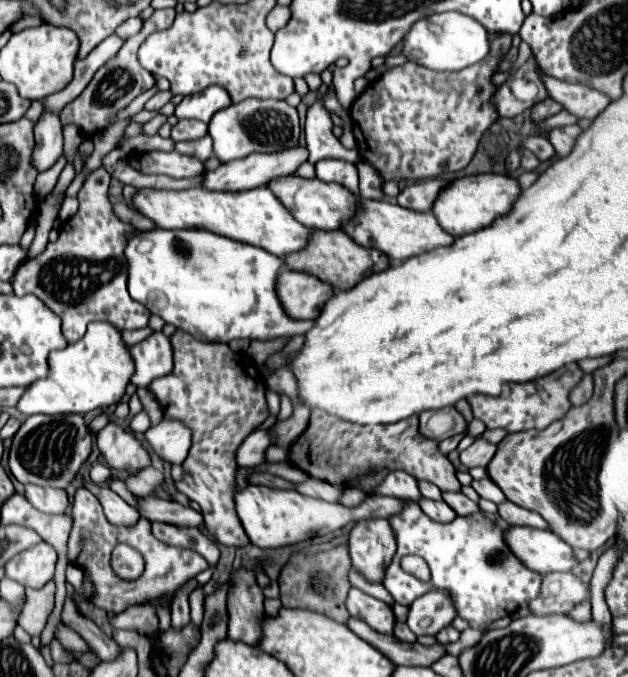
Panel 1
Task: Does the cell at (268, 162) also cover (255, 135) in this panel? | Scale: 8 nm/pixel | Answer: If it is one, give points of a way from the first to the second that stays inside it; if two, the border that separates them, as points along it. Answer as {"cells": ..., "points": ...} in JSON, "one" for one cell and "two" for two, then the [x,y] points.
{"cells":"two","points":[[222,163],[229,163],[233,160],[243,159],[245,156],[256,154],[257,152],[277,153],[280,151],[288,150],[292,147],[299,146]]}

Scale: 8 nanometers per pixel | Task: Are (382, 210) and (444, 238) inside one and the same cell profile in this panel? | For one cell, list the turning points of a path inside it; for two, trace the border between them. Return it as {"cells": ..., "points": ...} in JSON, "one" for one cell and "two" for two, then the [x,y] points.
{"cells":"one","points":[[413,221]]}

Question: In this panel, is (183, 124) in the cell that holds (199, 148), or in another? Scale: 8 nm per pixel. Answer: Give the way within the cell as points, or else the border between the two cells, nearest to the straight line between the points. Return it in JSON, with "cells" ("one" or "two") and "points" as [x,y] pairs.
{"cells":"two","points":[[175,143],[191,141],[194,139],[201,139],[202,137],[205,137],[207,134]]}

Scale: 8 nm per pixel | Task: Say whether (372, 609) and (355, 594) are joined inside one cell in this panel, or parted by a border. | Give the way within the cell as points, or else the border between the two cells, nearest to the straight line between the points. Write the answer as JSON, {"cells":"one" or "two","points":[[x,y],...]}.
{"cells":"one","points":[[370,612]]}

